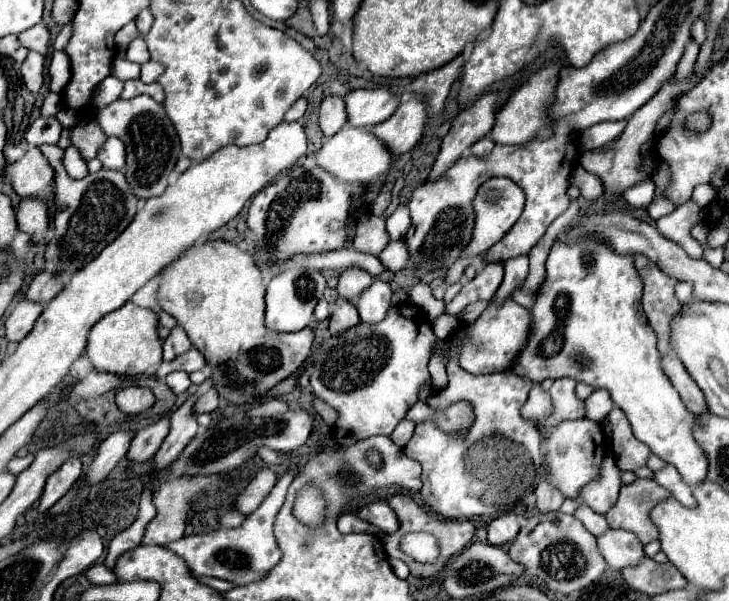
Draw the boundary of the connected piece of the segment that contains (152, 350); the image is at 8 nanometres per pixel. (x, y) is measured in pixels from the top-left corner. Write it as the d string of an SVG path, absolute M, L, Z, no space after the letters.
M132 301L124 307L104 315L88 335L86 357L96 371L116 375L148 375L162 363L162 343L156 333L156 313L152 309L140 309Z

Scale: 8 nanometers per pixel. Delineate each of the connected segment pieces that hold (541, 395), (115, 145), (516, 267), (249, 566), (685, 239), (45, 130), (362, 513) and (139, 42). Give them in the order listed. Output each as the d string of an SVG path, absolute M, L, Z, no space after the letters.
M534 383L530 389L530 397L528 397L526 405L522 407L522 415L526 419L536 419L542 429L548 413L552 413L552 401L550 401L548 393L540 387L540 383Z
M106 137L104 145L100 147L100 153L96 157L100 159L104 169L122 171L124 169L124 159L126 159L124 143L118 137Z
M520 255L504 261L504 281L496 291L494 301L502 305L506 299L512 299L512 293L522 285L528 275L528 255Z
M296 467L288 469L278 479L278 483L270 491L270 495L256 509L256 513L244 521L244 525L240 525L236 529L218 529L212 533L186 535L186 537L180 537L176 541L170 541L170 549L188 563L188 569L194 575L218 577L218 579L232 581L236 585L248 585L248 583L264 579L268 575L268 571L282 557L282 553L276 545L276 537L274 537L274 519L276 519L276 513L280 511L280 503L284 501L286 489L292 483L292 479L296 477L296 473L298 473Z
M688 201L684 205L676 207L668 217L662 217L656 223L656 227L660 229L660 233L664 233L664 237L668 237L670 241L676 241L690 257L700 259L702 247L690 235L690 227L700 221L702 221L702 209L696 203Z
M52 115L52 117L38 117L26 131L26 141L32 147L40 147L44 143L56 145L62 133L62 125L60 121Z
M374 501L374 503L368 503L368 505L360 505L360 507L356 507L356 515L360 519L376 525L384 533L394 533L398 529L398 519L396 519L392 507L384 501Z
M138 37L134 39L128 49L126 49L126 59L134 61L134 63L146 63L150 61L150 53L148 53L148 45L146 45L146 39L144 37Z

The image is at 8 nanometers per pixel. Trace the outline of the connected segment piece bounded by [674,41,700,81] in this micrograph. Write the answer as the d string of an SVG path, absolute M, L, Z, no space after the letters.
M690 41L688 47L686 47L686 51L684 51L684 57L678 63L678 71L674 75L676 81L682 81L682 79L686 79L692 73L694 63L696 63L696 57L698 57L698 51L700 51L700 45L696 41Z

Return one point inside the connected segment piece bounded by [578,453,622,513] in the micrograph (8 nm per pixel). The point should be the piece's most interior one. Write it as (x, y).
(600, 495)

